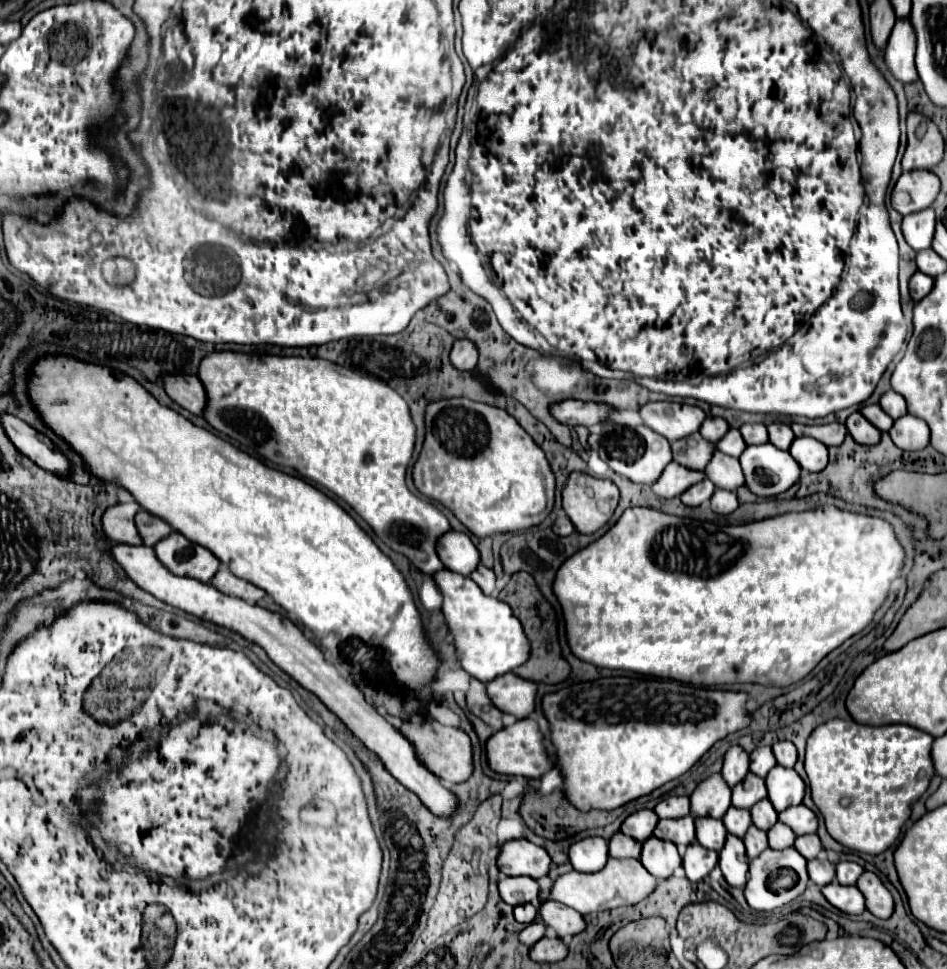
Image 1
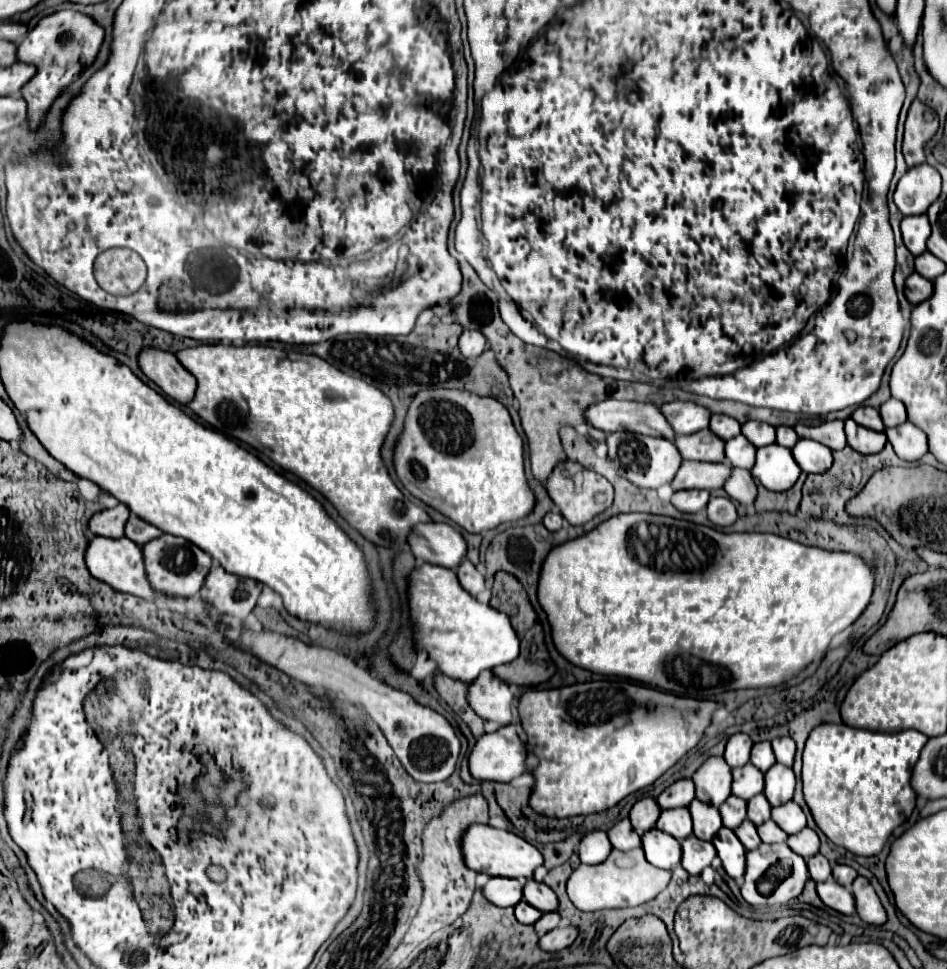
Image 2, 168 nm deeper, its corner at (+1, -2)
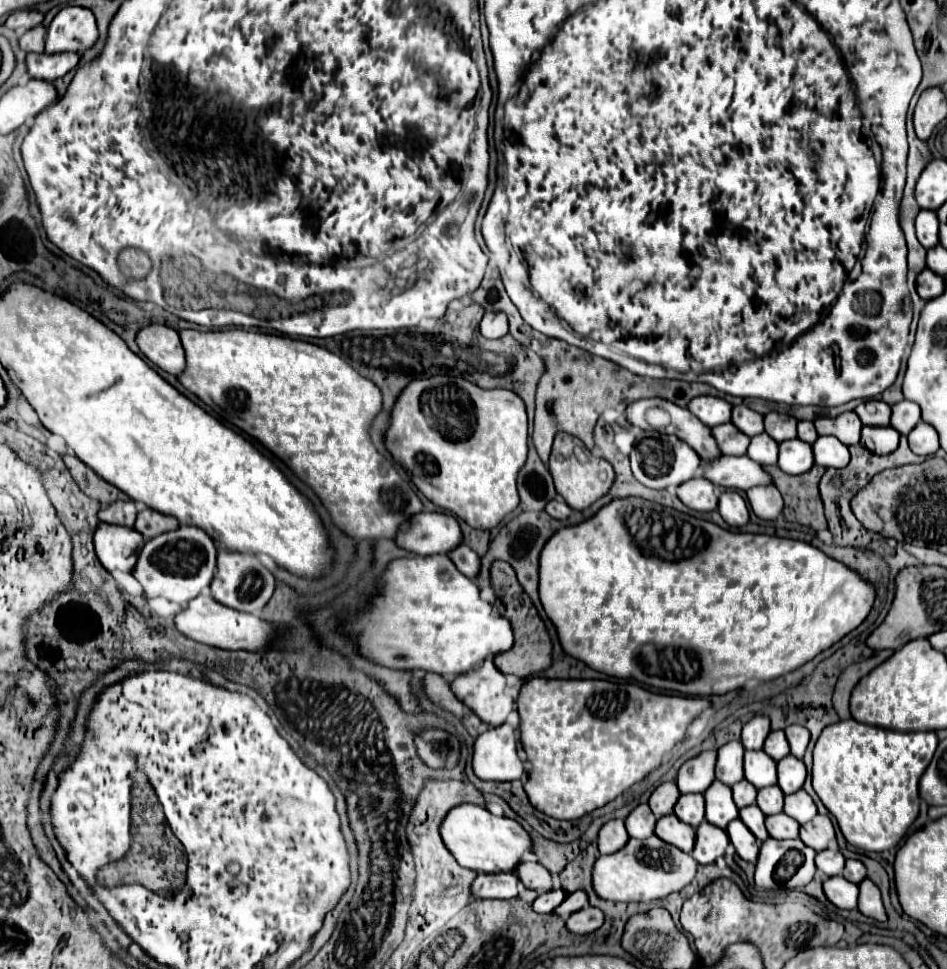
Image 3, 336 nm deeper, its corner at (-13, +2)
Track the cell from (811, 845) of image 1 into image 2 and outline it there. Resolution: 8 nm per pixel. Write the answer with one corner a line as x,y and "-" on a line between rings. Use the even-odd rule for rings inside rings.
808,827
802,829
802,831
796,833
796,835
790,835
786,843
788,843
788,847
794,849
794,853
802,855
804,859
814,857
814,855
818,853
818,849
820,849
820,839
818,839
818,835
816,835
812,829
808,829

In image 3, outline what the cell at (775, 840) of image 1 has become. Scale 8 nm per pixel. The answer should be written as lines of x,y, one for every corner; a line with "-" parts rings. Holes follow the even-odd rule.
780,813
780,815
766,817
766,829
768,829
770,837
774,837
774,839
796,839
800,823
794,821
792,817
788,817
786,813

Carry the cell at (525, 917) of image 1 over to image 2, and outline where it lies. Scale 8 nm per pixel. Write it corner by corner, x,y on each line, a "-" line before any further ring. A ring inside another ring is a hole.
520,901
520,903
516,905
516,919
518,919
520,923
532,925
532,923
536,923
540,917
542,917
542,913
540,913
538,909
534,909
532,905
528,905
526,901

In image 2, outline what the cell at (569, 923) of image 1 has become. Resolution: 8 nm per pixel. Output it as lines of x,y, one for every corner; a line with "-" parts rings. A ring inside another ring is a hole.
528,881
524,885
524,899
536,907
542,913
554,913
558,911
558,897
552,893
552,889
544,883
536,883
536,881

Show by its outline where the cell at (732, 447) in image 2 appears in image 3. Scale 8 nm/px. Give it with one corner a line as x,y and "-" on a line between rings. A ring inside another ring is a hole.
760,433
752,437
752,443
746,455
760,465
776,465
778,463
778,443
768,433

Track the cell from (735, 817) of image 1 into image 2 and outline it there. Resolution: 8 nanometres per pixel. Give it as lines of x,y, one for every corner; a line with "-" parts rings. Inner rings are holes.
730,795
728,801
724,801
724,805
720,805
720,815
722,815
724,827
734,831
746,819
746,801

